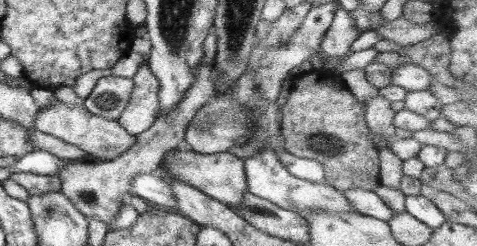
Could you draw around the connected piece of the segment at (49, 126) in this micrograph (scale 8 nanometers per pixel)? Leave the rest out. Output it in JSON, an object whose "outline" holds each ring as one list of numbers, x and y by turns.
{"outline":[[57,98,50,102,50,106,38,109,34,128,79,147,87,153,87,159,96,162,122,156,137,143,136,137,129,134,118,121,95,116,83,106,67,106]]}

